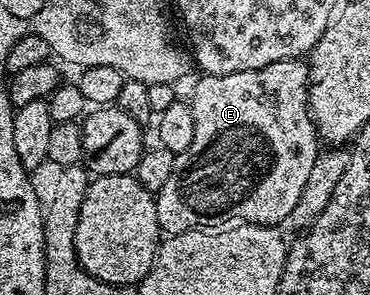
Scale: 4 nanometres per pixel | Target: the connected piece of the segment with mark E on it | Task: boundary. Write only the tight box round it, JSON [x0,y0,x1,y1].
[156,58,320,236]

